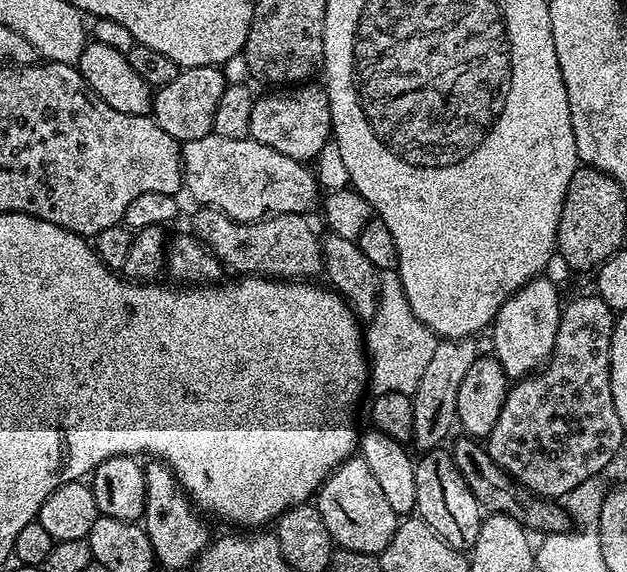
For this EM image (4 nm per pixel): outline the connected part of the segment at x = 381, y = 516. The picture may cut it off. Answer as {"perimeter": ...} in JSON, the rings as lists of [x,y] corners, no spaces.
{"perimeter":[[[359,455],[347,460],[329,474],[315,494],[315,504],[323,515],[323,523],[333,536],[334,546],[379,555],[391,543],[399,524],[399,515],[391,511],[391,506],[379,488],[371,467]]]}

